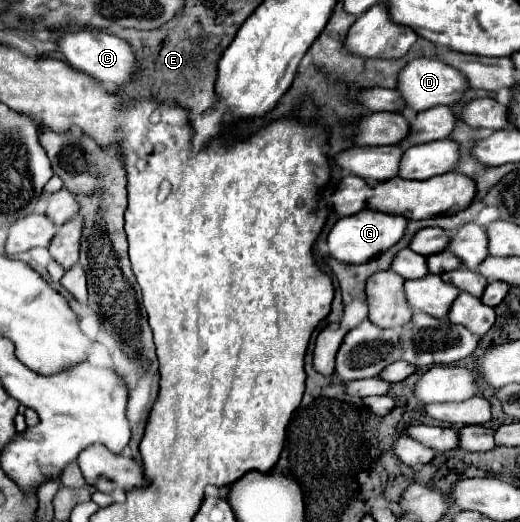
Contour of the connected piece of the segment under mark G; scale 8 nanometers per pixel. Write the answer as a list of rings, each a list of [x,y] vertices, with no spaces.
[[[369,208],[361,210],[359,214],[343,216],[337,220],[337,224],[331,228],[331,232],[327,236],[329,254],[347,264],[369,262],[373,256],[389,250],[393,244],[397,244],[401,240],[401,236],[405,234],[405,224],[407,224],[407,220],[403,216],[383,214],[383,212],[375,212]]]

